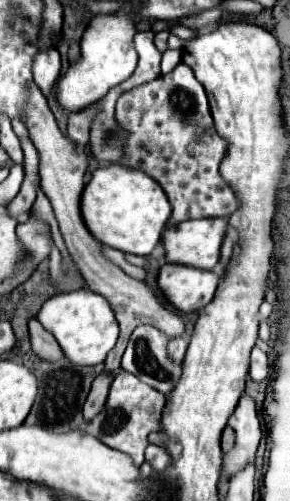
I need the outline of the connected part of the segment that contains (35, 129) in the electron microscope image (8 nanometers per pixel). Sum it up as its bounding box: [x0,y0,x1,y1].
[23,83,185,373]

